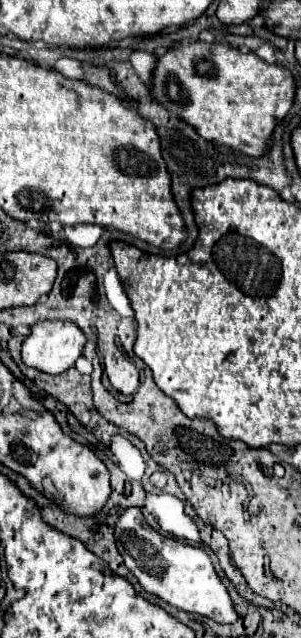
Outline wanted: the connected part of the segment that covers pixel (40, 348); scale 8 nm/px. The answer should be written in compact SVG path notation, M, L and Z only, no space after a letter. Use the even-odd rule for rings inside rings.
M43 320L43 322L37 322L35 326L31 326L31 334L23 342L21 356L27 366L31 366L39 372L63 374L81 356L85 342L87 342L85 334L73 322L69 322L69 320Z

